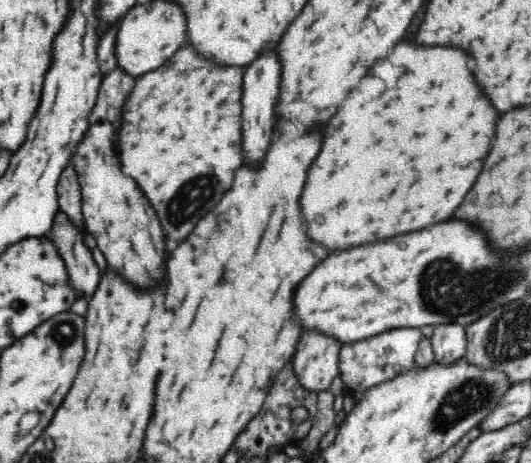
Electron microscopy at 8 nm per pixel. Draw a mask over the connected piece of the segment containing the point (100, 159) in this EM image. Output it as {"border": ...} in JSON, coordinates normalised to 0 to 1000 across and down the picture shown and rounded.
{"border":[[[215,145],[215,153],[192,166],[185,210],[168,253],[169,274],[147,309],[136,348],[149,380],[153,447],[164,499],[181,516],[202,572],[237,609],[279,624],[298,620],[313,594],[309,503],[286,443],[267,421],[252,387],[230,378],[211,309],[218,305],[218,287],[230,274],[230,227],[258,171],[224,145]]]}

